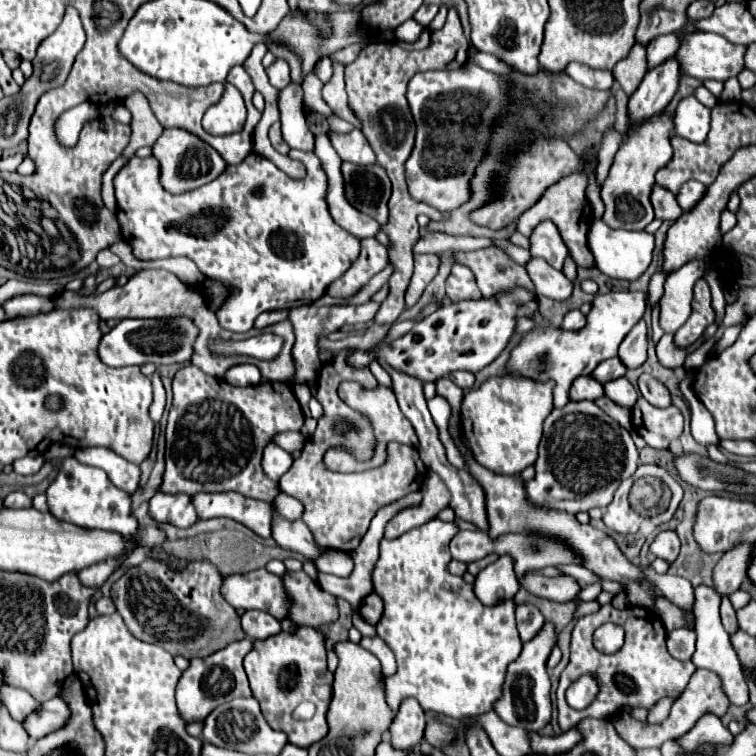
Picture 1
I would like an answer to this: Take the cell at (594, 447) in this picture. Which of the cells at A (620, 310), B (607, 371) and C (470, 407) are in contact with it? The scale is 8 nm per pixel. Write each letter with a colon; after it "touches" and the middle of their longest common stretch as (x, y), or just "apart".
A: touches (561, 407)
B: apart
C: touches (541, 436)

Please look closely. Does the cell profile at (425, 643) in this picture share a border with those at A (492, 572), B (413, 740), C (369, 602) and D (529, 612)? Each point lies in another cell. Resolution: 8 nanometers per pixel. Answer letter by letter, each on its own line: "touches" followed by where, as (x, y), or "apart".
A: touches (483, 603)
B: touches (416, 702)
C: touches (382, 605)
D: touches (516, 625)

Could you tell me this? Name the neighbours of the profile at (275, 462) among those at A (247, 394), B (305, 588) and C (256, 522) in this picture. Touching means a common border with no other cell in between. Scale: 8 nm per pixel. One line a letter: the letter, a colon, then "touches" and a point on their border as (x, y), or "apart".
A: touches (263, 468)
B: apart
C: apart

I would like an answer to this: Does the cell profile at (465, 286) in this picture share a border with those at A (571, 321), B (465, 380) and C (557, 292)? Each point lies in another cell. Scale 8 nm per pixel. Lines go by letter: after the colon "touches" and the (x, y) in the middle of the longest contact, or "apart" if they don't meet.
A: apart
B: apart
C: apart

